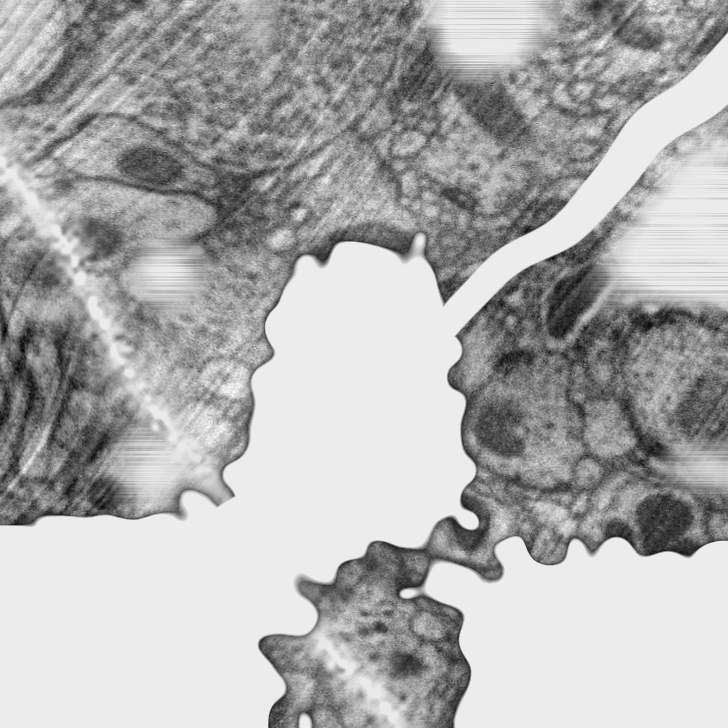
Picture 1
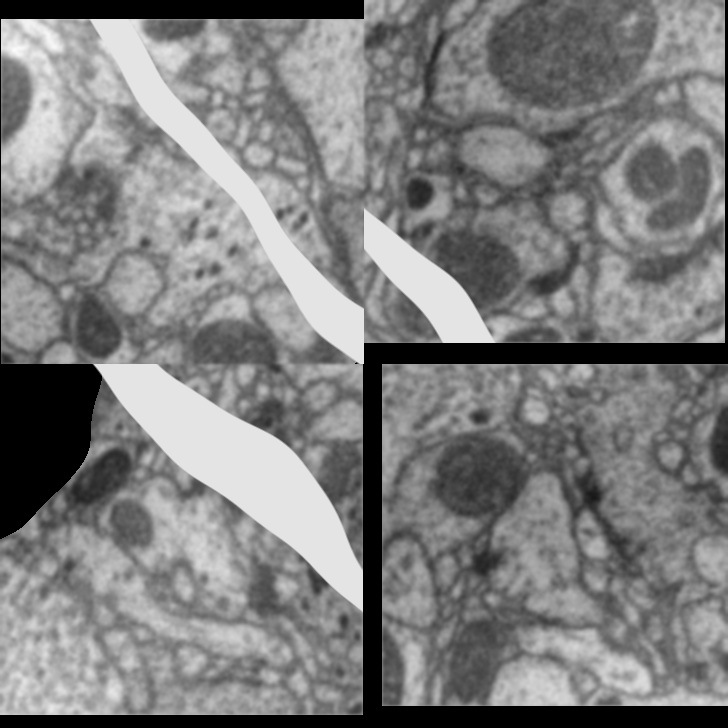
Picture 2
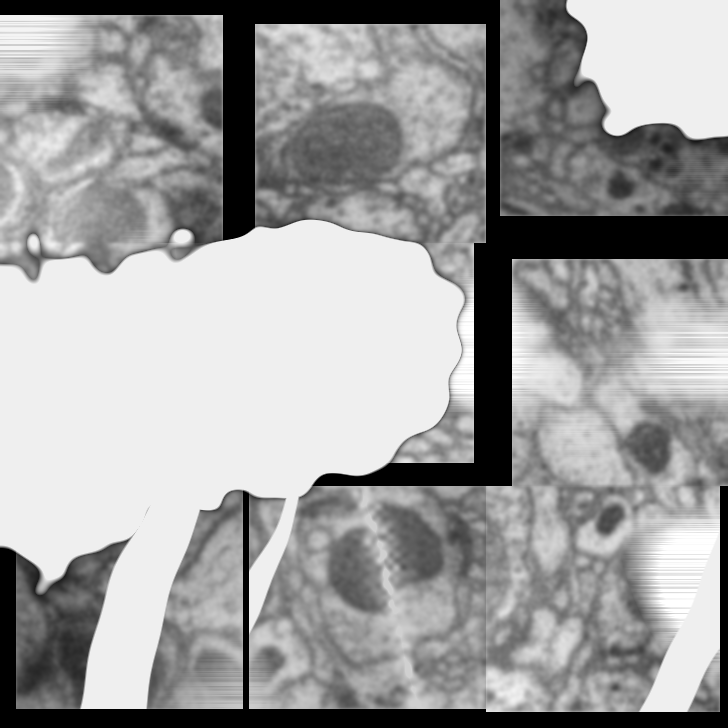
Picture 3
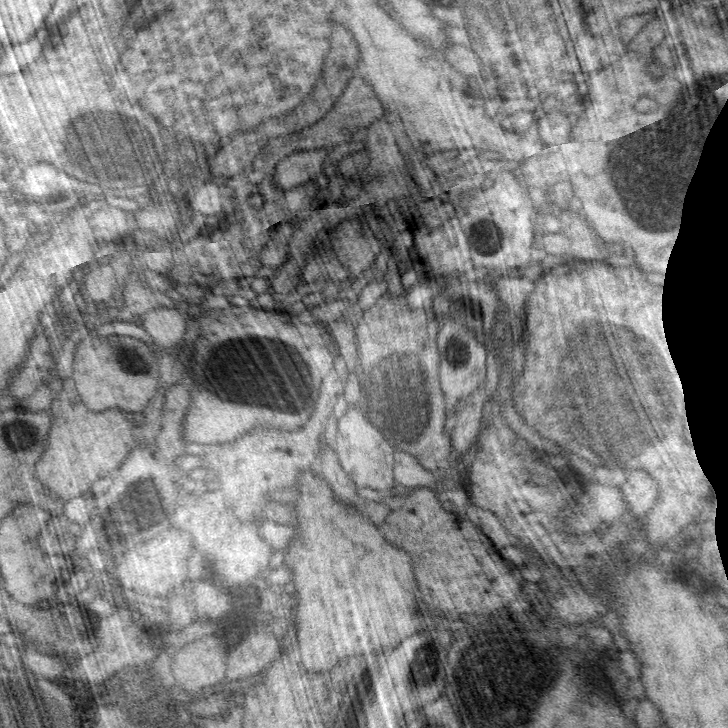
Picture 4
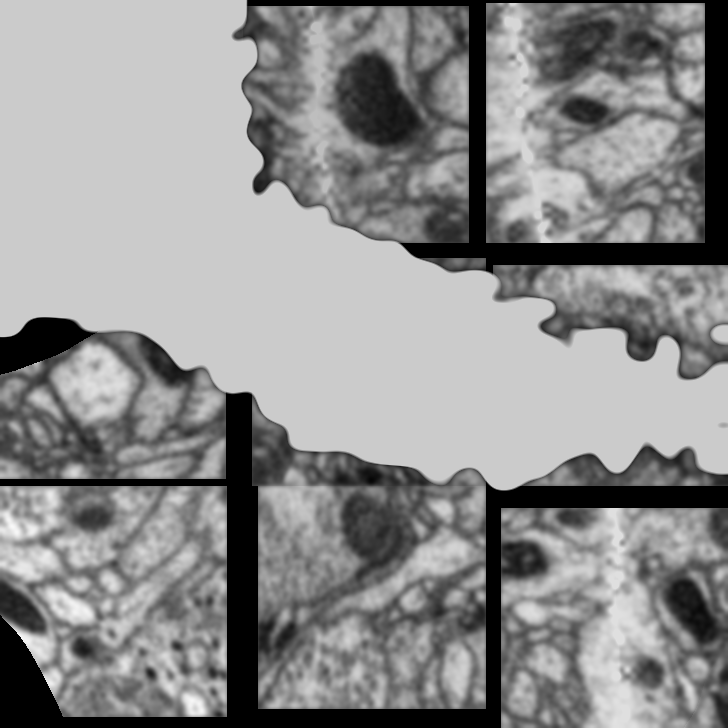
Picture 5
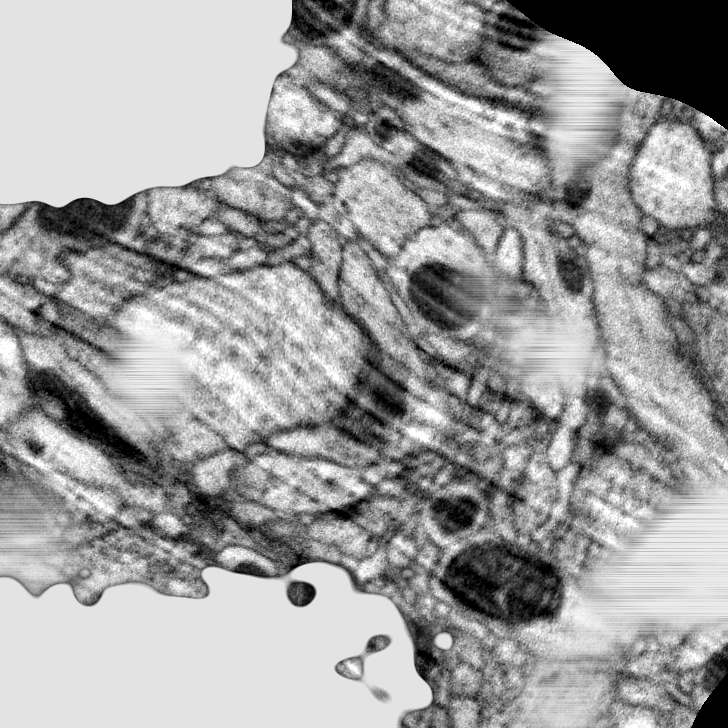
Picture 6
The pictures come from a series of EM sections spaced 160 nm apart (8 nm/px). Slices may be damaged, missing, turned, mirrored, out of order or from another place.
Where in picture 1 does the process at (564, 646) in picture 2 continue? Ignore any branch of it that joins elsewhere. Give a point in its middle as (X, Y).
(42, 360)

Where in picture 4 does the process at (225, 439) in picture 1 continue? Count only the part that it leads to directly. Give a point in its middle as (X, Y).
(114, 372)

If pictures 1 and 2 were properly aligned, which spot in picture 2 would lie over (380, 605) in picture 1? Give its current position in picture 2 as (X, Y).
(201, 197)

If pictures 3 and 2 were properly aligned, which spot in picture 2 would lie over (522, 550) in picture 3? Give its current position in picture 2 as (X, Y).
(495, 115)

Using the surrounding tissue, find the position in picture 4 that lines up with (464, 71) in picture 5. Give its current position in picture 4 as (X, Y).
(268, 471)

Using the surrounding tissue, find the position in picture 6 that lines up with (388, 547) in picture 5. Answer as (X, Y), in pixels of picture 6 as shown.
(647, 357)

